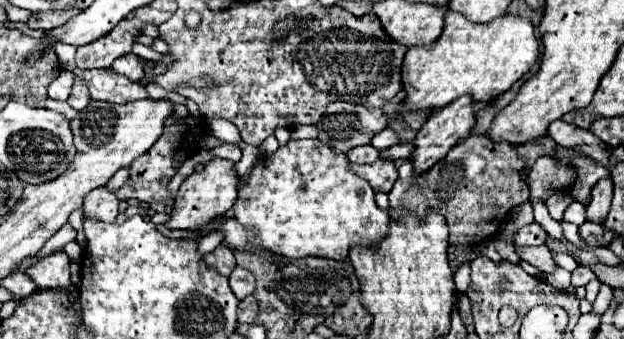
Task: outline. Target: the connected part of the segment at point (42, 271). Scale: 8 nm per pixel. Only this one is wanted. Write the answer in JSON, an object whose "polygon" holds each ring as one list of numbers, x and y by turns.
{"polygon":[[54,252,26,270,40,290,66,290,70,282,70,258,66,252]]}

